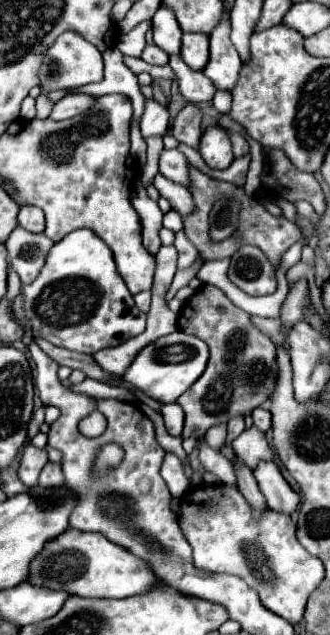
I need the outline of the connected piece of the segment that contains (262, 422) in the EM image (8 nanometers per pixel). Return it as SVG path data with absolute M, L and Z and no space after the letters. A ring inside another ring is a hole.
M255 408L255 410L253 410L253 424L255 424L259 430L267 432L267 430L271 428L271 412L265 410L265 408Z

